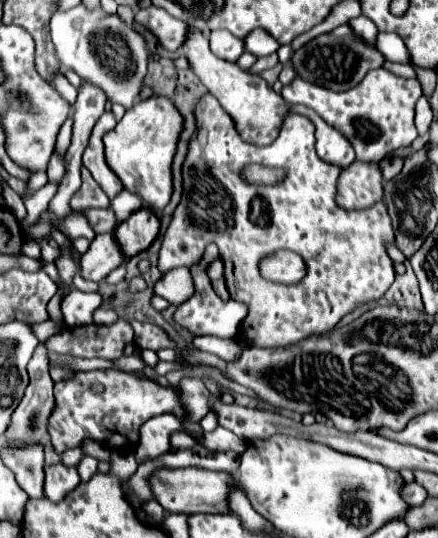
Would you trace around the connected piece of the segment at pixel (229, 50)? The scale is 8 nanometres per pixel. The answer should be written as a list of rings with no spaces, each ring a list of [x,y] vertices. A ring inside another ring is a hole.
[[[216,30],[210,34],[210,50],[222,60],[236,62],[238,56],[244,52],[244,42],[232,36],[228,30]]]

